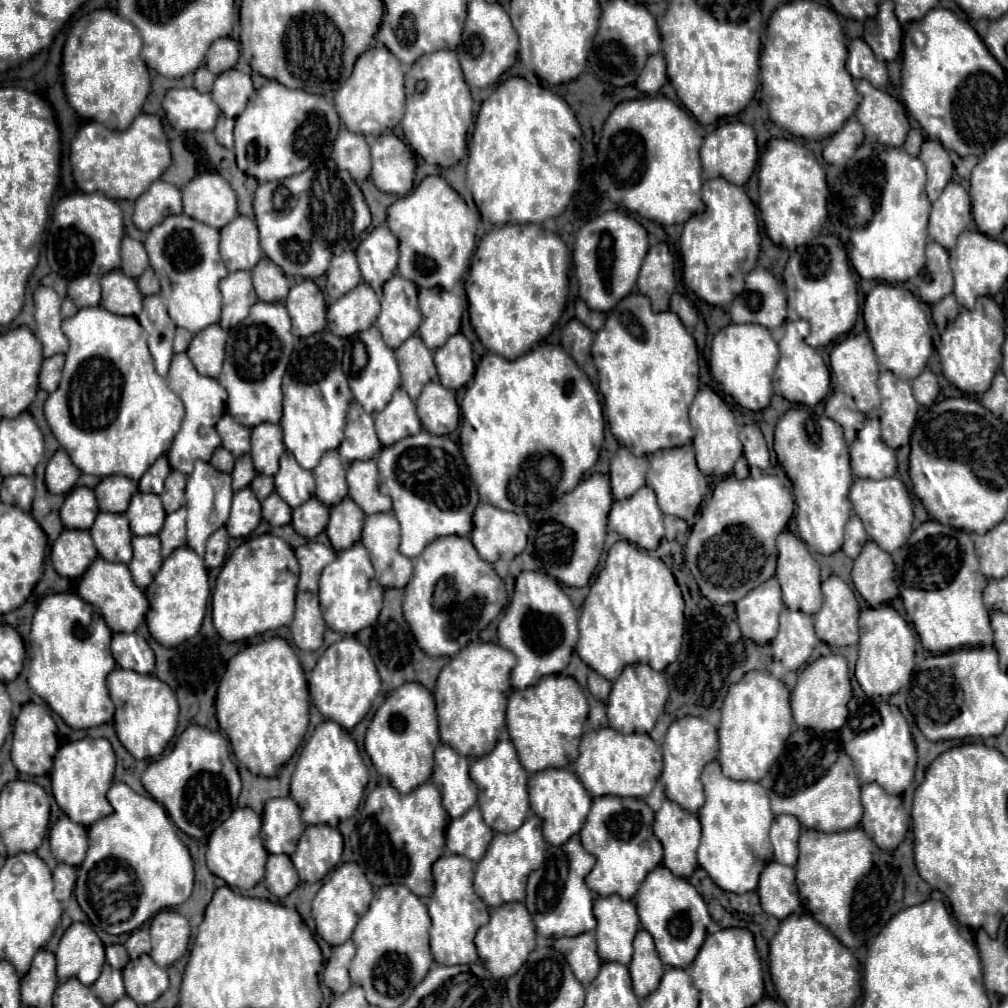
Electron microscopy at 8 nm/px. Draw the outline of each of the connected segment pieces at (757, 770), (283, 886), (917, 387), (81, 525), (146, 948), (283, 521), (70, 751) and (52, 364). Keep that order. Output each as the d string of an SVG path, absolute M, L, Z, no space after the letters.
M749 671L739 683L729 687L721 713L717 761L721 763L723 773L729 779L761 781L771 769L771 763L781 755L783 743L791 735L793 715L789 689L767 671Z
M269 855L263 883L273 895L287 897L299 885L299 875L287 855Z
M925 369L919 377L915 377L911 381L911 387L913 387L913 395L915 395L917 403L925 405L925 407L931 407L939 395L939 385L937 385L937 379L931 369Z
M77 487L73 489L61 507L61 521L67 529L91 529L95 515L99 513L93 489Z
M137 929L131 933L131 937L125 943L125 949L131 959L137 959L143 953L151 953L151 939L147 929Z
M271 493L263 501L263 519L271 525L287 525L291 523L291 507L277 493Z
M85 737L79 741L67 743L55 755L55 763L51 771L53 797L71 821L89 827L95 821L111 815L113 811L113 807L105 797L111 787L113 773L115 773L115 753L107 739Z
M53 355L43 361L41 373L39 373L39 387L41 389L51 393L51 391L55 391L55 387L59 387L63 363L65 363L65 355Z

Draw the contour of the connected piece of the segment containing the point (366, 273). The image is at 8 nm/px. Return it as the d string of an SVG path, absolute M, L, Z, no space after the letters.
M387 225L375 227L357 247L357 261L363 279L381 295L381 287L395 275L399 259L399 239L391 235Z

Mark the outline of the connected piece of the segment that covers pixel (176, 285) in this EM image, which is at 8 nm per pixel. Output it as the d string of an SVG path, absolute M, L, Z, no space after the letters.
M183 213L171 215L149 231L145 249L155 275L159 275L161 295L167 301L173 323L191 331L193 335L211 323L219 323L221 293L217 285L223 277L229 275L219 255L219 231Z

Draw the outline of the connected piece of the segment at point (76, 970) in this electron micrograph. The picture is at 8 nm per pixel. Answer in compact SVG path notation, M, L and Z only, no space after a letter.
M73 923L65 931L55 955L59 983L77 977L83 985L93 985L105 963L105 947L85 923Z

